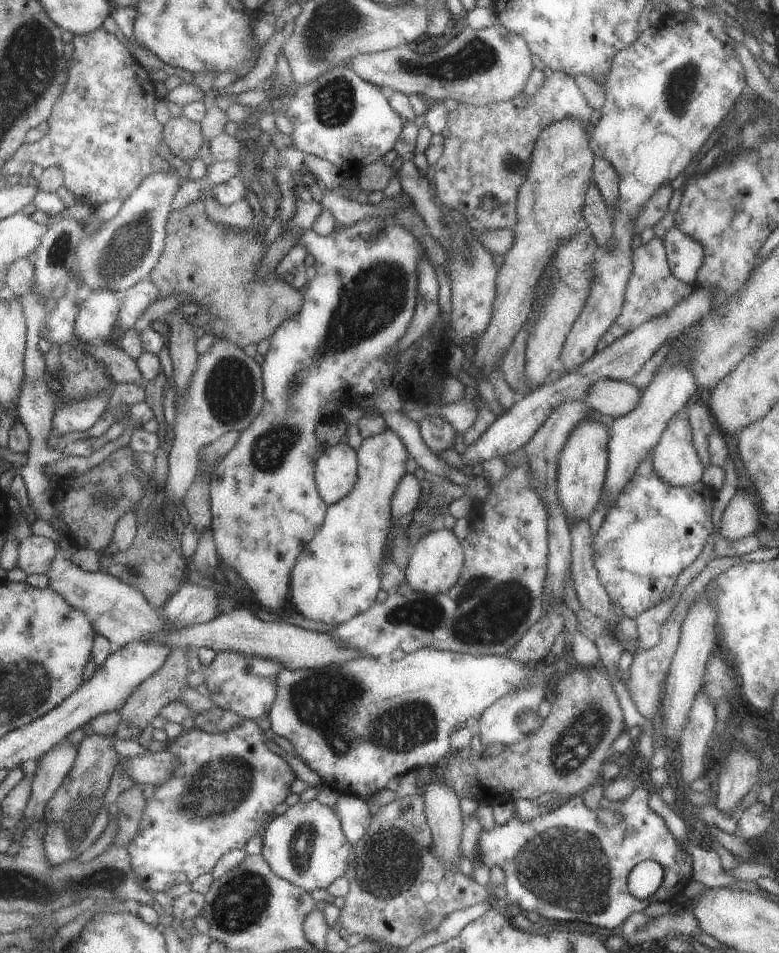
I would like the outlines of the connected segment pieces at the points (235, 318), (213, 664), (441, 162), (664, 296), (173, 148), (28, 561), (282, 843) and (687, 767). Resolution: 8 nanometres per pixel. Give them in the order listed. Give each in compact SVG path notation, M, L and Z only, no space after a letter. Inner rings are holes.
M200 192L199 198L191 204L169 211L161 254L147 277L157 287L157 299L180 292L189 294L190 302L193 302L189 310L197 316L205 313L210 316L204 326L205 331L213 333L215 337L225 337L241 348L250 344L257 345L260 340L269 339L284 320L291 318L300 309L302 292L283 282L274 272L259 277L256 268L267 246L261 242L263 234L255 235L256 229L250 225L247 228L233 228L209 221L204 212L203 199Z
M221 651L214 654L209 665L201 665L198 672L205 676L203 685L209 691L208 697L214 702L214 706L235 712L245 719L251 719L266 716L276 693L275 675L282 668L282 665L269 659Z
M553 71L551 76L544 78L531 96L521 92L508 101L477 107L459 103L447 114L441 132L441 156L432 166L437 204L457 210L475 232L512 230L517 189L539 132L565 117L579 119L587 126L591 112L593 109L585 103L573 77L561 71ZM484 197L494 200L491 210L486 211L480 205Z
M655 236L646 244L634 244L630 252L631 268L623 291L622 305L612 325L599 337L596 350L605 348L622 334L628 333L647 319L667 312L691 291L689 283L675 278L669 270L662 240Z
M170 116L162 125L161 140L173 156L187 161L194 159L202 143L200 124L183 116Z
M30 533L18 542L15 564L26 575L44 574L57 552L57 544L51 538Z
M299 800L267 823L260 855L275 876L310 893L315 888L319 890L329 886L330 882L345 874L350 848L350 842L343 836L340 820L329 805L317 800Z
M702 686L689 707L688 721L682 728L678 742L681 754L681 780L695 780L705 770L705 752L715 723L714 706Z

